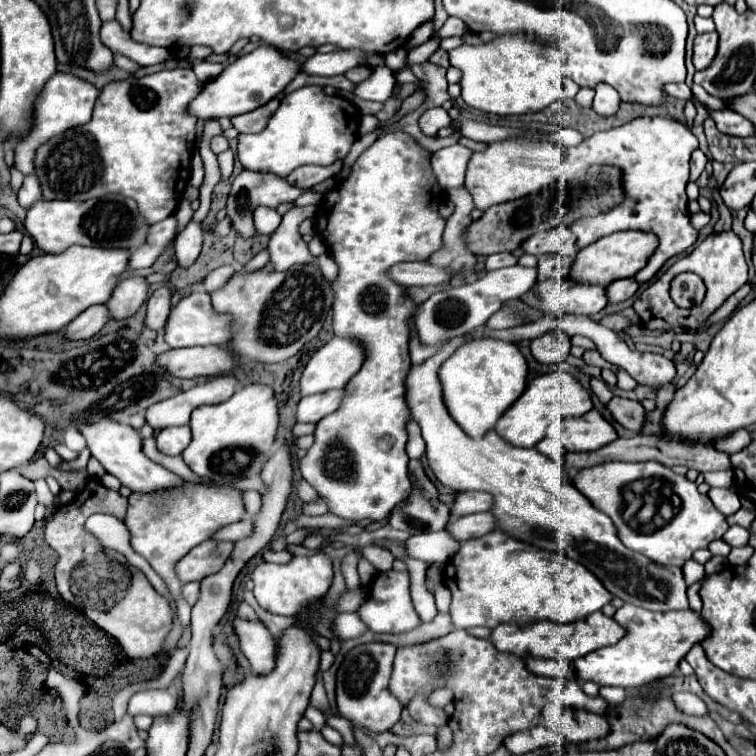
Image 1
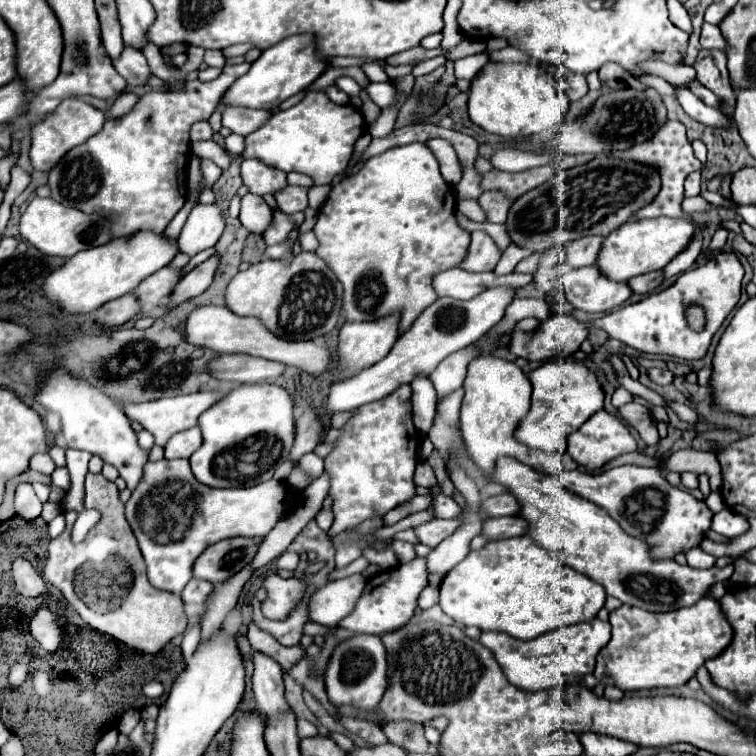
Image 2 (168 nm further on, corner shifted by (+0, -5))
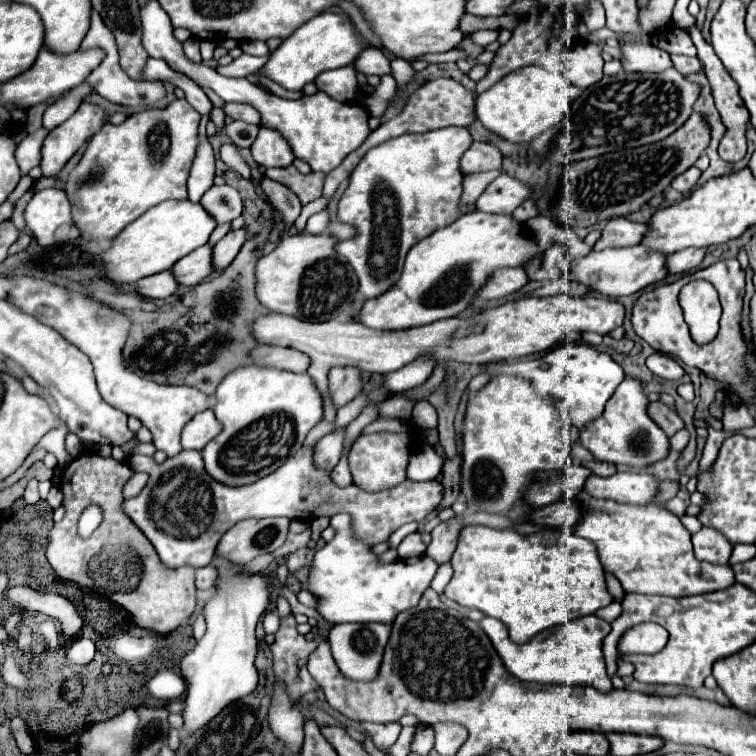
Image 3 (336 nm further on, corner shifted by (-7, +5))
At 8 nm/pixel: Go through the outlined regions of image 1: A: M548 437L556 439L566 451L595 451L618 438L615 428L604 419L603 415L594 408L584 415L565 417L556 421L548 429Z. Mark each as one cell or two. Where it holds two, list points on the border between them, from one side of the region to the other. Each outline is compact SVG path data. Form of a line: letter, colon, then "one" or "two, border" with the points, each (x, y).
A: one

